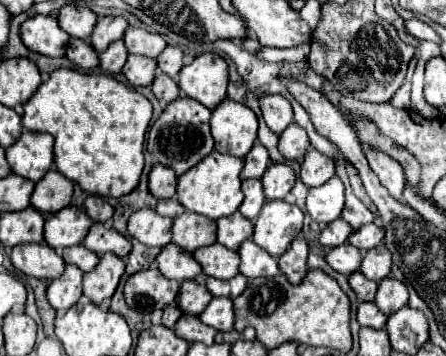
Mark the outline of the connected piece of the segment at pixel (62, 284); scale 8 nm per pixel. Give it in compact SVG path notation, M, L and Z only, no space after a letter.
M67 265L65 273L57 279L53 279L47 287L47 299L49 299L51 307L53 309L73 307L79 301L79 297L83 295L81 279L83 279L83 271L77 269L75 265Z

